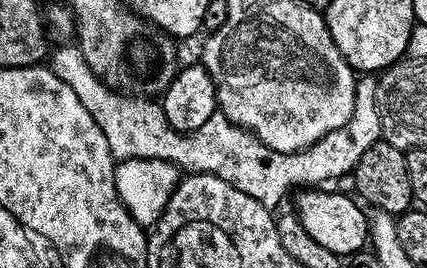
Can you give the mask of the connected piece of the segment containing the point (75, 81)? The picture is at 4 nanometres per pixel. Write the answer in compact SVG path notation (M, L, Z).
M61 46L57 49L51 56L52 67L57 76L63 78L75 94L79 94L79 102L87 106L87 114L91 114L99 130L103 130L114 161L139 158L170 160L178 169L189 174L209 172L235 186L235 190L243 190L243 194L255 198L255 202L270 210L276 209L276 204L295 186L295 189L301 190L306 186L324 185L324 180L348 177L359 158L363 158L363 153L382 139L377 109L377 76L373 74L362 75L357 80L357 105L353 107L353 117L339 130L331 130L331 134L302 152L276 152L249 129L232 124L220 114L207 118L199 130L176 132L167 122L165 112L156 99L114 92L93 73L91 66L87 66L80 48Z

